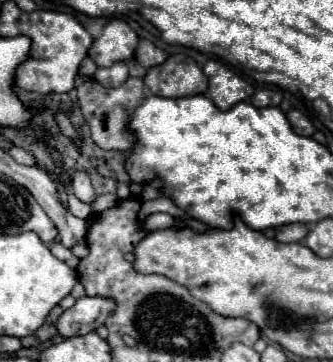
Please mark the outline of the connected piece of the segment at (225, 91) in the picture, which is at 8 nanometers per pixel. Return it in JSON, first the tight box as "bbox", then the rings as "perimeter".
{"bbox":[203,60,255,110],"perimeter":[[[209,60],[203,66],[203,72],[209,78],[207,96],[217,104],[219,110],[229,110],[237,102],[249,102],[255,86],[235,74],[229,66],[219,60]]]}

